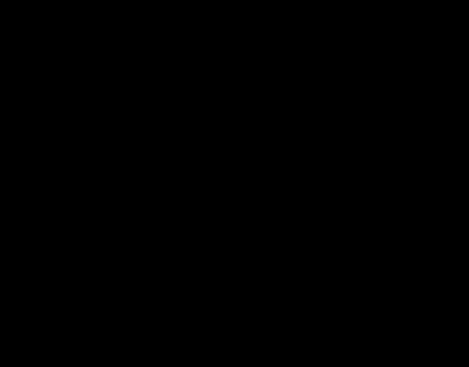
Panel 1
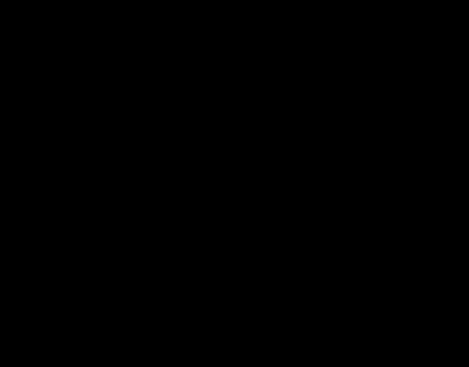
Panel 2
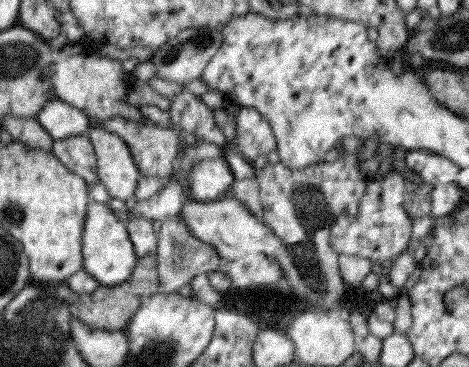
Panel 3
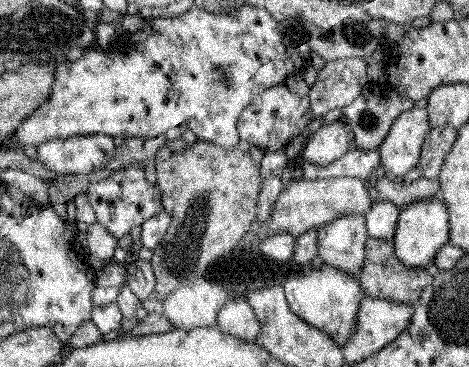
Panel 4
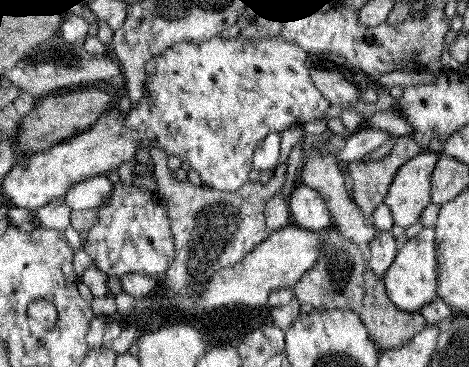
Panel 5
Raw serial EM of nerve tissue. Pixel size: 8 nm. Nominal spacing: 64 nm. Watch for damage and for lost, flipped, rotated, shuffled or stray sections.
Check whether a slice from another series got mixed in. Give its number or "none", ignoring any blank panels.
none

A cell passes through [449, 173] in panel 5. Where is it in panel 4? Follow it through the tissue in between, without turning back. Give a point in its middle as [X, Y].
[442, 141]

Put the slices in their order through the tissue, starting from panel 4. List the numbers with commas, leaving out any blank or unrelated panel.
4, 3, 5

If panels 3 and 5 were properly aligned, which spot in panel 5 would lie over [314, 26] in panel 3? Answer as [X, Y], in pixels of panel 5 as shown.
[210, 50]

